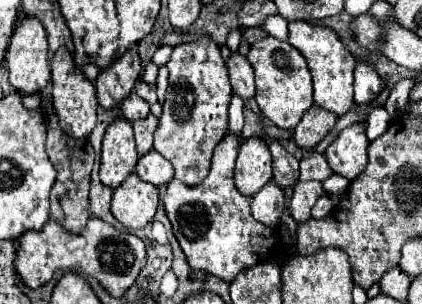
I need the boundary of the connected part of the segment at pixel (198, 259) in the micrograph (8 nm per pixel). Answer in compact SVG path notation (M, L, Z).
M226 133L226 137L214 151L212 169L208 177L196 187L188 187L172 179L164 195L166 215L174 227L174 235L188 259L188 265L192 269L208 273L212 273L212 267L218 267L220 279L228 283L234 281L236 273L250 269L252 265L258 265L262 261L276 261L278 257L292 257L292 251L288 251L290 245L288 241L284 241L280 229L260 225L252 217L250 207L240 205L240 201L236 201L236 197L246 197L234 185L234 163L238 147L240 135Z

